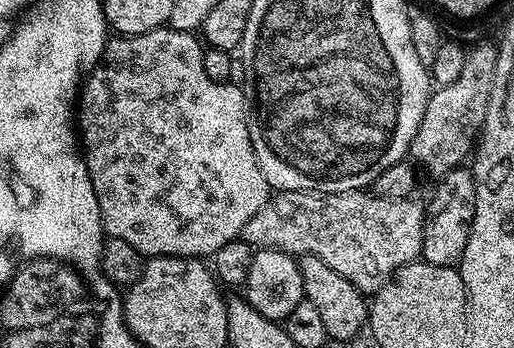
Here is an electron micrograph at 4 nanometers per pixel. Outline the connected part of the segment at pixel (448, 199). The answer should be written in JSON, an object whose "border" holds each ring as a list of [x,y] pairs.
{"border":[[[459,165],[437,180],[438,188],[424,207],[422,220],[421,258],[432,265],[453,267],[461,264],[462,254],[468,245],[472,221],[476,213],[476,185],[474,172]]]}

